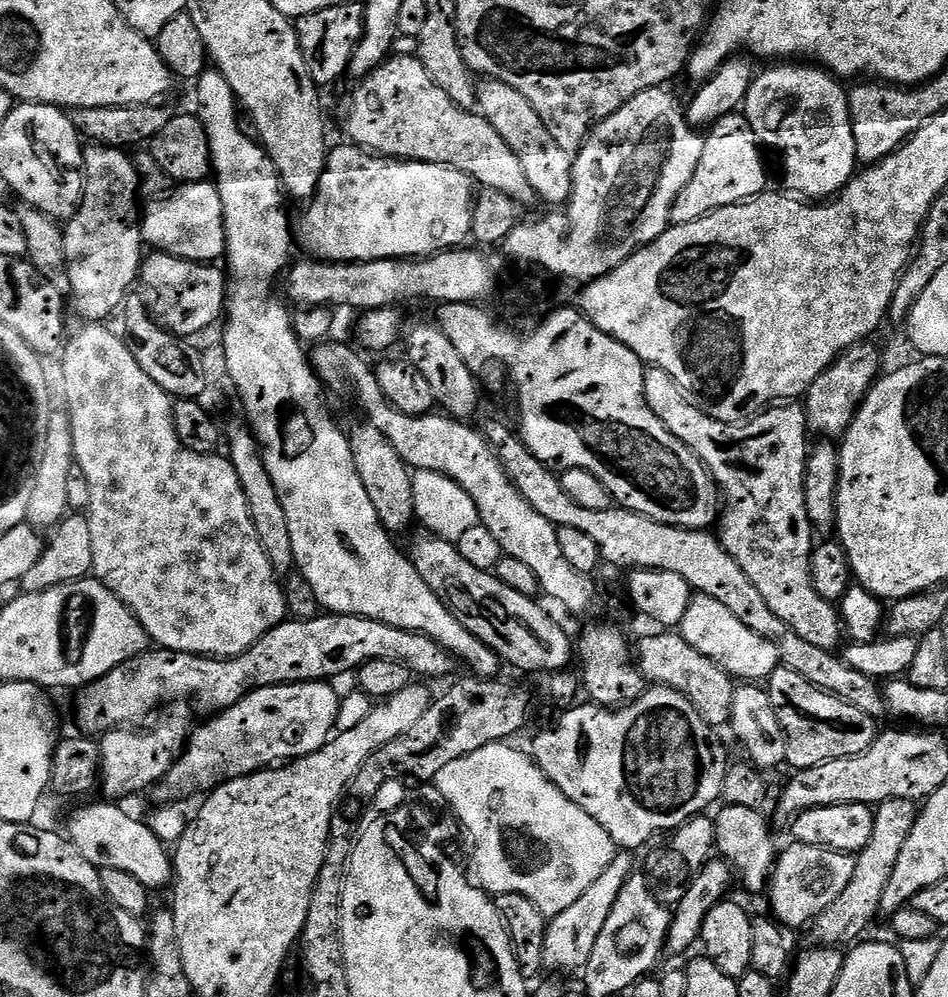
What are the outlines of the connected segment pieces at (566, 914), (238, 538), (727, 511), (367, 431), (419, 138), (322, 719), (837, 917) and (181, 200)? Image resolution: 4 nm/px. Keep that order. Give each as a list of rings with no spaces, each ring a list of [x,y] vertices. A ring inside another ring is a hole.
[[[617,851],[610,866],[606,866],[606,870],[602,870],[601,876],[587,888],[586,894],[582,894],[582,898],[578,898],[578,902],[574,902],[574,906],[569,906],[568,909],[562,910],[562,914],[549,919],[544,946],[544,967],[549,973],[579,973],[588,965],[588,959],[594,950],[594,942],[598,942],[598,934],[602,934],[602,926],[606,926],[606,918],[610,918],[610,910],[614,906],[614,902],[618,900],[622,886],[627,882],[629,876],[633,875],[632,856],[631,851]]]
[[[84,322],[79,325],[81,328],[76,333],[67,337],[66,343],[62,349],[62,357],[64,356],[64,400],[68,403],[66,407],[66,415],[68,421],[72,423],[72,433],[74,434],[74,464],[75,467],[82,470],[82,474],[86,474],[86,482],[90,486],[90,502],[86,509],[86,517],[90,522],[90,535],[94,541],[94,566],[92,567],[92,576],[97,580],[101,580],[111,592],[127,608],[132,611],[138,618],[138,622],[146,630],[149,641],[153,645],[161,648],[169,648],[170,650],[178,650],[179,652],[189,652],[190,654],[198,654],[199,656],[214,656],[217,658],[227,658],[229,656],[237,656],[246,650],[250,650],[250,646],[254,646],[254,642],[258,642],[258,638],[262,638],[262,634],[266,634],[270,630],[274,630],[274,626],[278,626],[288,616],[288,607],[284,601],[284,590],[278,574],[272,569],[270,558],[266,558],[266,554],[262,550],[262,542],[258,542],[258,530],[254,530],[254,522],[250,518],[250,510],[246,506],[246,494],[242,494],[242,482],[238,482],[238,474],[234,474],[234,466],[223,455],[213,454],[210,456],[199,456],[190,450],[181,448],[180,439],[174,430],[174,418],[172,417],[173,397],[162,390],[162,386],[158,386],[158,382],[154,382],[154,378],[150,378],[150,374],[146,374],[146,370],[142,370],[142,366],[138,366],[138,362],[134,362],[134,354],[130,354],[130,350],[124,345],[123,339],[119,335],[116,336],[110,329],[104,328],[100,322]]]
[[[655,366],[644,369],[644,393],[646,406],[654,410],[656,417],[686,447],[702,461],[708,469],[708,475],[716,482],[722,493],[722,511],[718,517],[718,535],[722,546],[746,570],[746,578],[762,590],[762,598],[766,598],[766,606],[798,634],[798,638],[810,642],[814,646],[822,646],[822,650],[831,652],[839,649],[840,634],[842,638],[842,621],[837,605],[831,600],[822,598],[818,590],[814,590],[812,577],[812,549],[814,547],[814,529],[804,497],[804,475],[810,451],[810,429],[808,413],[800,402],[780,402],[769,406],[759,414],[745,419],[739,424],[727,424],[718,418],[710,418],[700,405],[693,402],[688,393],[666,374],[666,370]]]
[[[360,422],[348,436],[350,450],[354,454],[354,466],[358,470],[358,478],[362,478],[362,486],[366,486],[366,494],[370,494],[370,502],[374,502],[374,510],[378,510],[378,518],[383,522],[384,529],[389,534],[404,532],[408,523],[413,523],[414,490],[412,489],[412,472],[404,459],[386,442],[386,438],[374,430],[374,426],[367,422]]]
[[[393,55],[357,84],[344,116],[345,137],[357,148],[394,160],[445,164],[462,170],[480,188],[498,190],[521,206],[537,199],[522,164],[487,118],[450,102],[415,55]]]
[[[311,680],[305,684],[275,684],[269,688],[256,688],[225,712],[215,713],[211,718],[205,719],[208,720],[205,724],[197,723],[191,729],[184,751],[180,753],[172,769],[160,779],[159,784],[151,789],[150,796],[156,799],[157,805],[175,804],[183,801],[183,796],[192,796],[195,792],[207,794],[217,784],[236,776],[247,776],[250,772],[261,771],[277,762],[301,760],[304,756],[314,754],[336,732],[341,693],[335,692],[332,686],[322,680]]]
[[[890,799],[874,808],[874,830],[870,830],[870,842],[861,852],[855,853],[856,865],[854,878],[850,886],[838,894],[837,900],[811,925],[810,931],[817,945],[852,946],[861,939],[860,936],[881,915],[880,903],[886,883],[893,874],[894,865],[898,862],[899,851],[910,836],[914,822],[919,816],[917,803],[908,799]]]
[[[211,179],[196,184],[180,184],[173,187],[168,195],[152,198],[143,205],[140,221],[140,235],[149,249],[177,256],[180,260],[216,262],[225,255],[224,215],[222,198]]]

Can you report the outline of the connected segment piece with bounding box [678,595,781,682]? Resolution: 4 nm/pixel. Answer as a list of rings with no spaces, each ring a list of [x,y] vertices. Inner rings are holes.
[[[697,595],[690,607],[686,610],[686,618],[681,622],[679,629],[681,636],[698,650],[698,654],[706,654],[719,668],[724,669],[733,678],[739,678],[744,682],[764,682],[771,676],[772,671],[781,667],[780,655],[775,646],[766,642],[750,626],[745,626],[741,620],[722,602],[714,602],[714,598]]]

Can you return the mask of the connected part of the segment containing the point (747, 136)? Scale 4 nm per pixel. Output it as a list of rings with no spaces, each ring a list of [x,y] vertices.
[[[744,115],[724,116],[707,129],[706,136],[694,178],[690,178],[690,182],[686,182],[686,190],[674,198],[674,206],[670,210],[672,224],[694,222],[726,206],[742,204],[765,191],[767,184],[764,183],[768,176],[764,173],[764,160],[760,157],[762,145]]]

